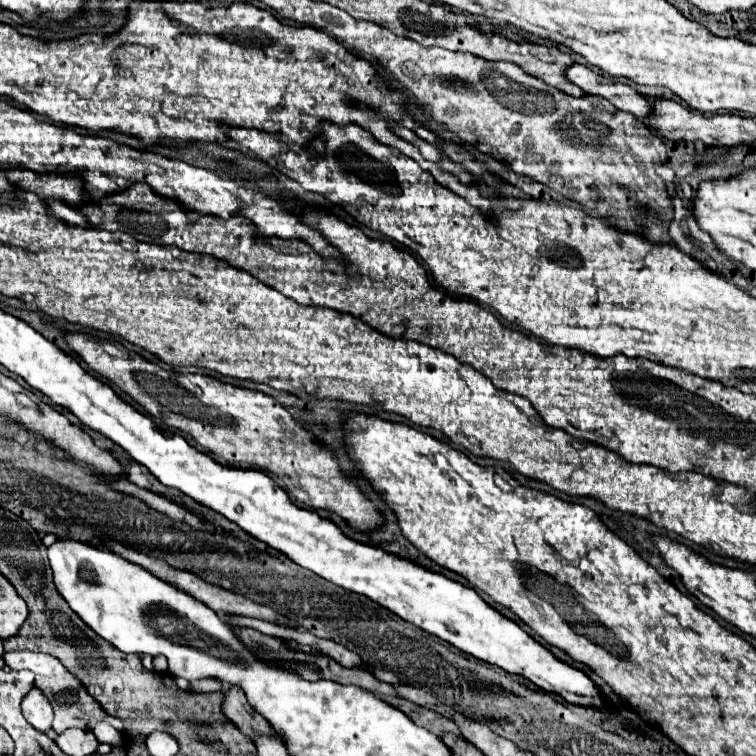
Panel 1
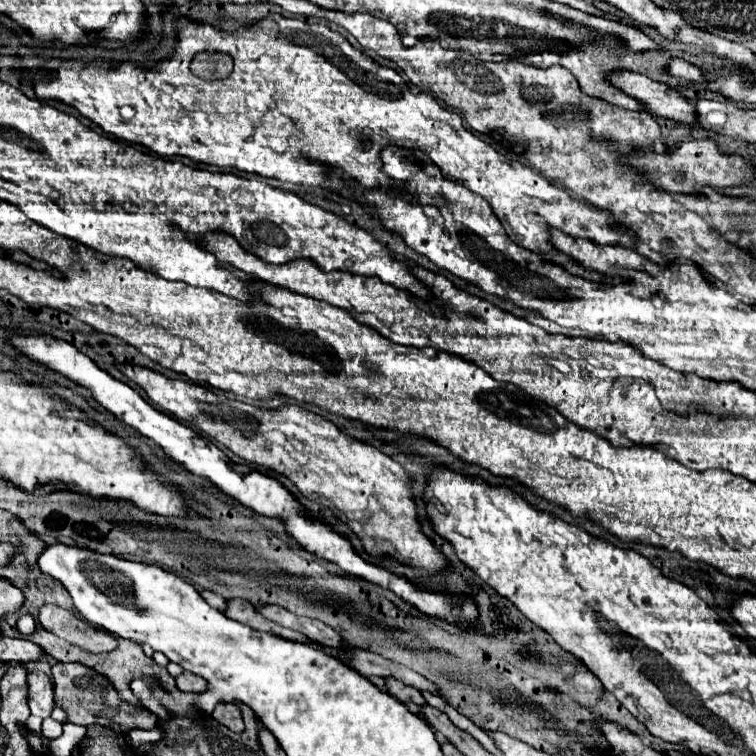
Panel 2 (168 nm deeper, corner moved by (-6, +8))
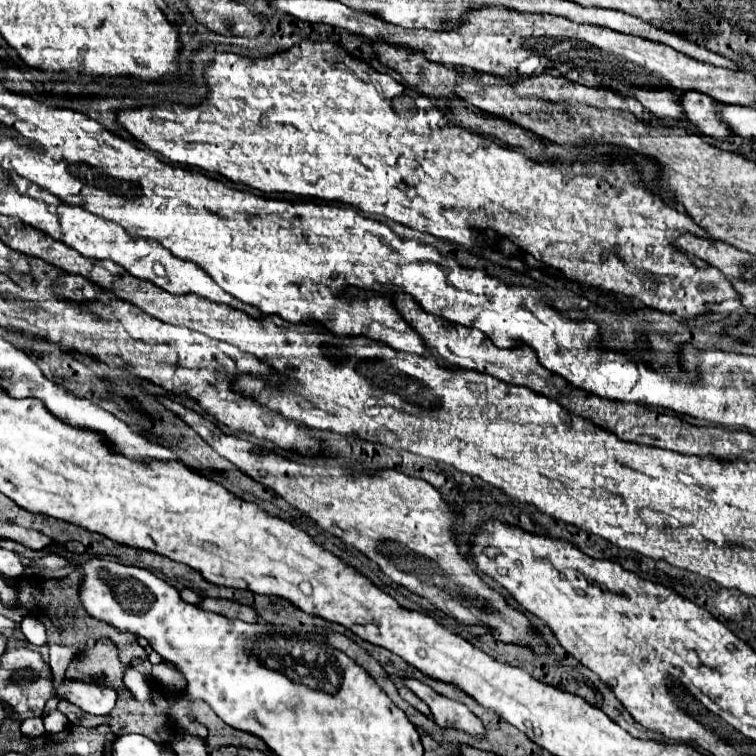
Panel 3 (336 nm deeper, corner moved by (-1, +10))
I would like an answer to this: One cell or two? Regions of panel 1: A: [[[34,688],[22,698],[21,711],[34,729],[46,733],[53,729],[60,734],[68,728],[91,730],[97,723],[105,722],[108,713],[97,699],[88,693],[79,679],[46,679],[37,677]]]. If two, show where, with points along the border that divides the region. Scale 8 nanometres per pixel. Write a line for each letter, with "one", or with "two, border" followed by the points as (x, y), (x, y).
A: two, border (35, 685), (52, 707), (52, 728)

